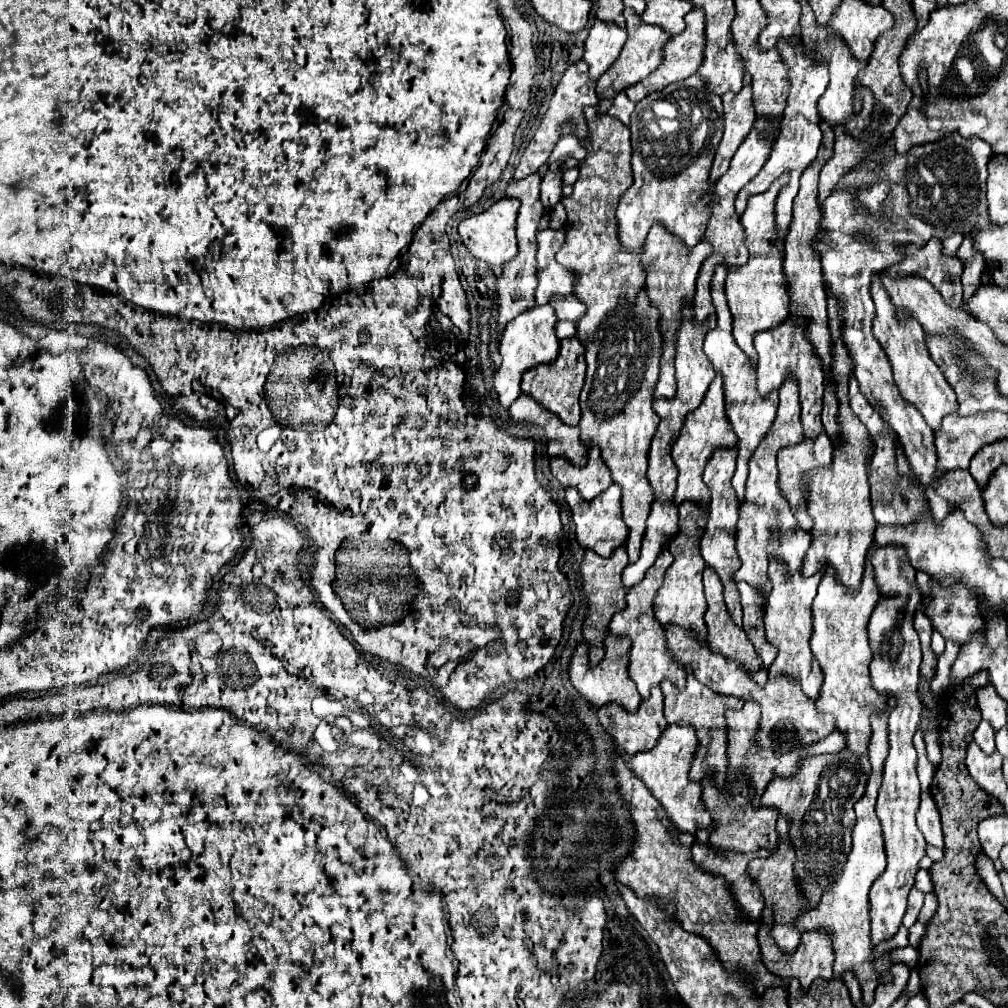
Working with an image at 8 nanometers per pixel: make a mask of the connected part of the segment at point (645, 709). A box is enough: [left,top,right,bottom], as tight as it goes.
[598,686,668,756]

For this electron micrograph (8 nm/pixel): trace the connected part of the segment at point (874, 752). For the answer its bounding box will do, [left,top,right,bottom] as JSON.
[796,696,894,1004]

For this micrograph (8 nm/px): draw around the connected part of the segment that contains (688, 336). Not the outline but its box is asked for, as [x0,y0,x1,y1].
[648,302,716,492]

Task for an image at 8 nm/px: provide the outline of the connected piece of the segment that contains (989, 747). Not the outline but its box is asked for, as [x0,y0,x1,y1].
[974,720,996,754]

